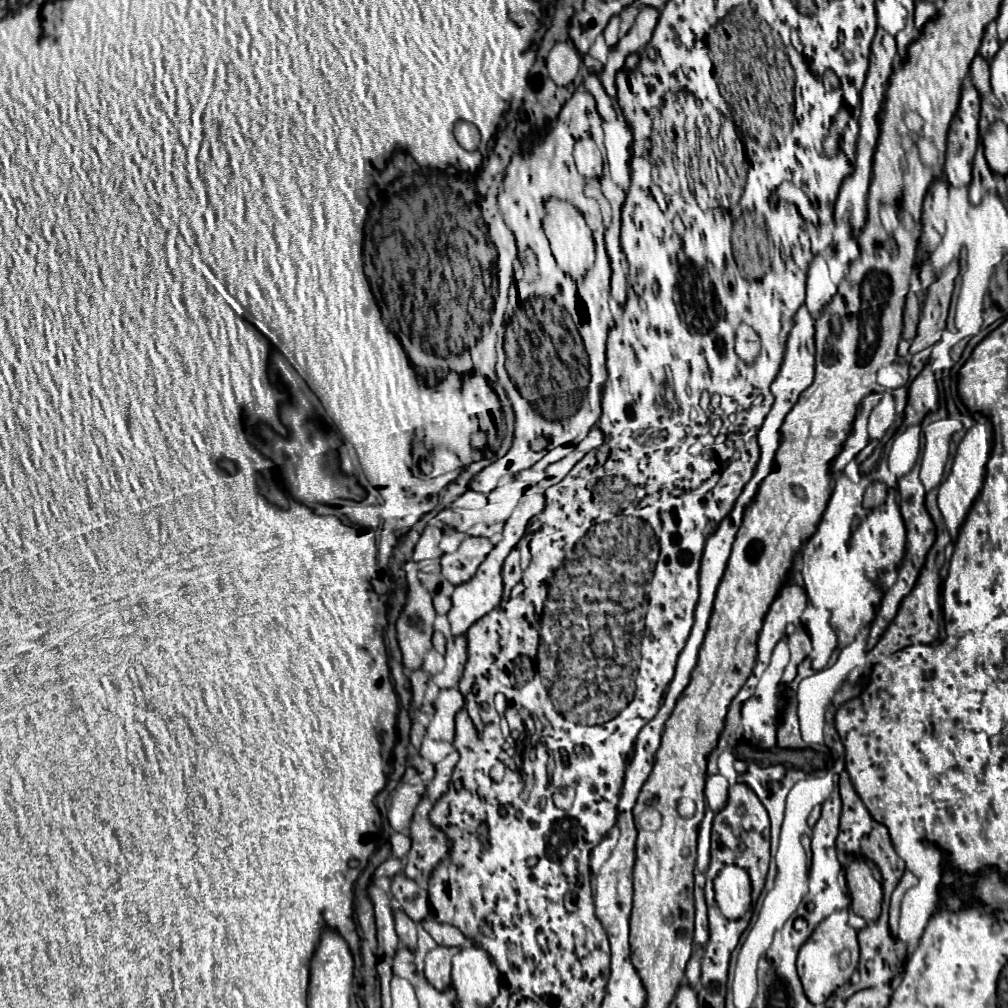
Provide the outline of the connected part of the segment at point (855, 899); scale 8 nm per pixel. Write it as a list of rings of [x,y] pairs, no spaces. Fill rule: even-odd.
[[[852,862],[846,868],[846,882],[852,896],[852,910],[866,922],[878,920],[882,904],[882,886],[874,880],[864,862]]]

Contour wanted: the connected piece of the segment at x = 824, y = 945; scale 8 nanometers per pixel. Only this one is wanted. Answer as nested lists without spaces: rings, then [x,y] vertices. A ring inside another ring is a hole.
[[[838,910],[830,914],[826,920],[818,924],[814,934],[808,938],[808,942],[800,948],[798,954],[798,976],[804,986],[804,994],[812,1004],[824,1004],[832,992],[846,984],[852,976],[852,972],[858,966],[858,942],[856,942],[856,930],[848,926],[848,910]],[[842,952],[850,954],[850,960],[846,966],[840,966],[840,954]]]

